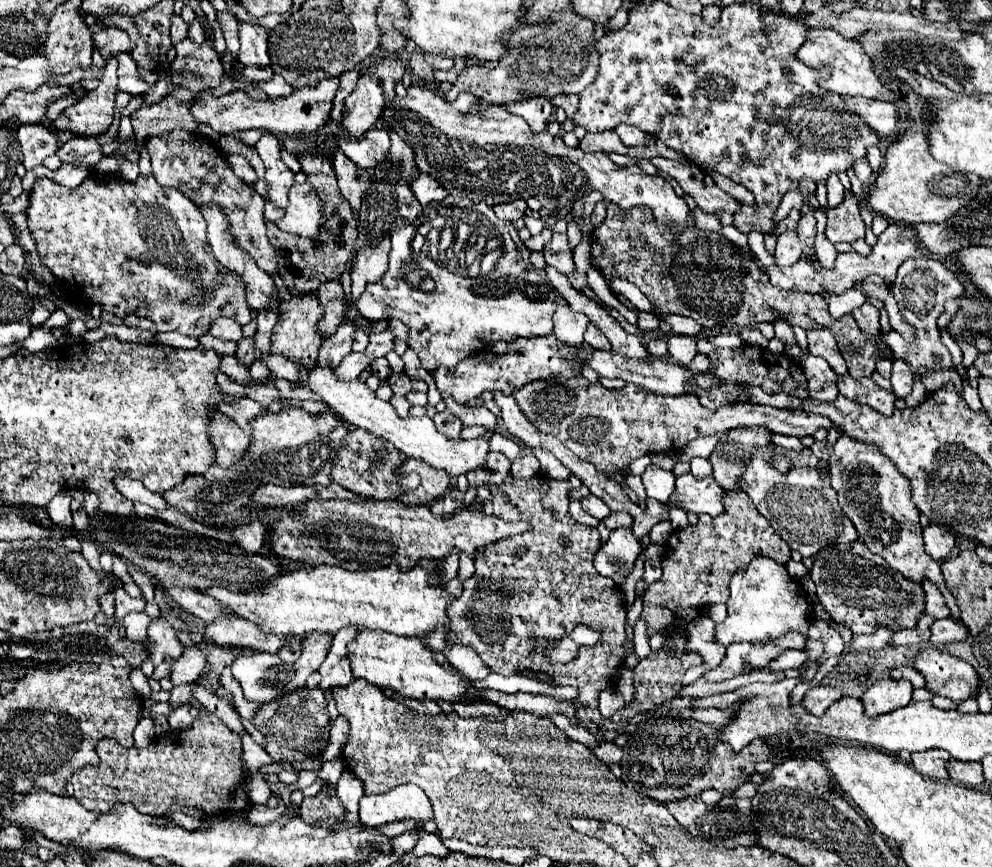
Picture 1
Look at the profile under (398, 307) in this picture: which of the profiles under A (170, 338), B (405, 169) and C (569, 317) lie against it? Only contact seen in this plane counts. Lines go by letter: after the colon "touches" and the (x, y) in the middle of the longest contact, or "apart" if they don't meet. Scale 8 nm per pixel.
A: apart
B: touches (389, 254)
C: touches (552, 319)

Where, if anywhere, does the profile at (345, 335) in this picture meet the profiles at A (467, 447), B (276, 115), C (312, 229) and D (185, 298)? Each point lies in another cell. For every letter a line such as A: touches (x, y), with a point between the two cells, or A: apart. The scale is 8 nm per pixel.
A: touches (324, 367)
B: apart
C: apart
D: apart

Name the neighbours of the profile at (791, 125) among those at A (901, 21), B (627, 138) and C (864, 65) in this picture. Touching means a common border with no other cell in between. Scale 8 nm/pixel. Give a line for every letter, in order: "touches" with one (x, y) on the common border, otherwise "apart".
A: touches (803, 22)
B: touches (635, 127)
C: touches (814, 68)

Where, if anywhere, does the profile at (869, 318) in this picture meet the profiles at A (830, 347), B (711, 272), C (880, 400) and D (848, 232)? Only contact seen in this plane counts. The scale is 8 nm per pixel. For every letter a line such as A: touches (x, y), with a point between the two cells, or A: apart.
A: apart
B: touches (860, 327)
C: apart
D: apart

